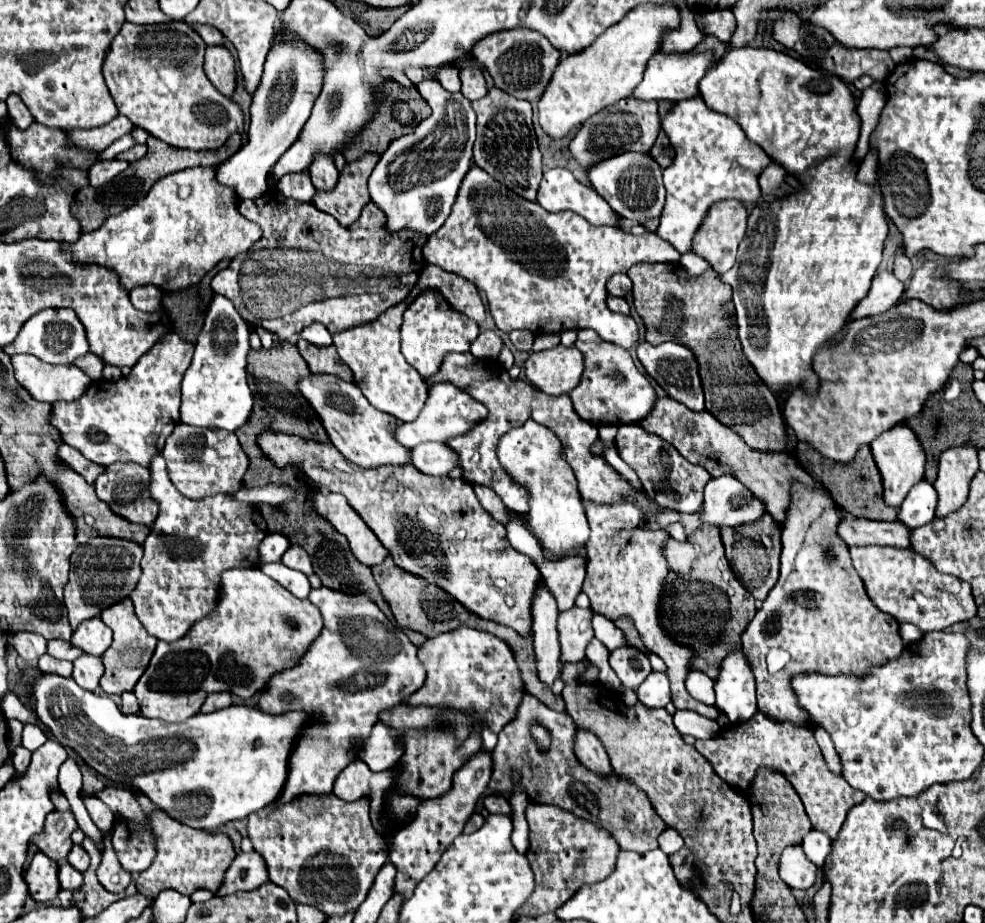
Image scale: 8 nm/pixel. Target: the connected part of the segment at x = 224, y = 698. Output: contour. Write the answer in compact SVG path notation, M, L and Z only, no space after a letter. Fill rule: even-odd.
M212 693L206 697L206 701L202 705L202 713L212 713L212 711L218 711L218 709L224 709L230 705L232 705L230 693Z

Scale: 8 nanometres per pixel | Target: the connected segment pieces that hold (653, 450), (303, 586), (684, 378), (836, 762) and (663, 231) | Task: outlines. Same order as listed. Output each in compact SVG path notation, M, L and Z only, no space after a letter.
M624 425L618 429L616 449L618 449L620 459L636 471L646 495L652 501L660 503L662 507L676 509L680 513L698 513L700 511L702 489L710 479L710 473L704 467L688 463L670 443L666 443L664 439L658 439L656 435L646 433L638 425Z
M268 563L268 565L262 567L262 571L268 577L272 577L274 581L278 581L284 589L288 589L294 597L298 597L298 599L306 599L308 597L310 581L308 581L308 577L304 573L288 569L282 563Z
M638 343L638 359L648 371L648 375L676 401L684 403L690 411L704 411L704 395L702 395L702 383L698 377L698 363L690 349L686 349L680 343L662 343L662 345L650 345L650 343Z
M816 729L816 743L818 743L818 747L820 747L820 751L822 751L828 767L830 767L834 773L840 775L840 769L842 769L842 767L840 767L840 759L838 759L838 755L836 755L836 751L834 751L834 743L832 743L830 735L828 735L824 729Z
M700 95L684 103L674 103L670 115L662 121L662 129L676 155L672 165L662 171L666 205L656 233L668 239L680 253L688 253L692 237L712 203L722 199L756 203L760 199L758 175L772 159L744 137L734 119L708 109Z

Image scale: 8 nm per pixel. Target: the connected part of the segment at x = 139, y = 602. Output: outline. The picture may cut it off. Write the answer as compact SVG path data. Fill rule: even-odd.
M156 455L150 469L148 491L158 503L160 513L144 541L142 575L132 589L140 623L166 643L186 635L194 621L206 617L216 607L220 573L230 567L258 567L258 545L266 537L266 523L256 507L232 495L208 499L188 499L170 481L162 455Z

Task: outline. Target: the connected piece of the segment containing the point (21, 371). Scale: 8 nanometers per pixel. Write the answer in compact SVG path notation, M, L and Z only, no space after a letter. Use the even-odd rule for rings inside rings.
M12 355L14 377L36 401L74 401L80 399L90 379L76 365L50 365L34 355Z

